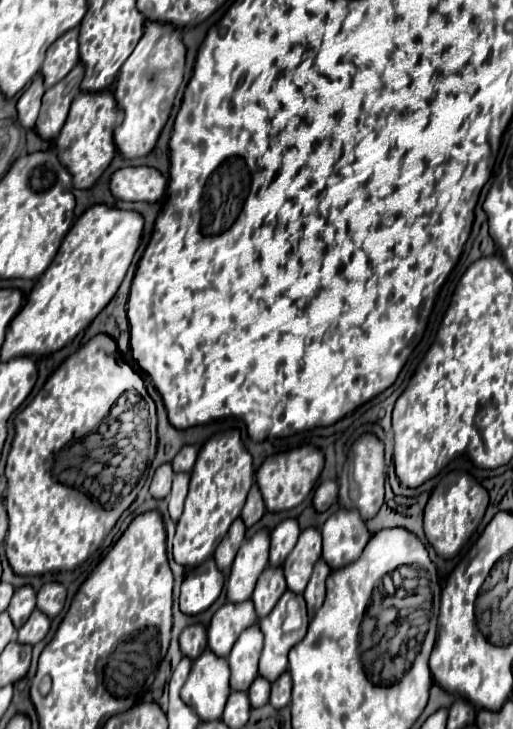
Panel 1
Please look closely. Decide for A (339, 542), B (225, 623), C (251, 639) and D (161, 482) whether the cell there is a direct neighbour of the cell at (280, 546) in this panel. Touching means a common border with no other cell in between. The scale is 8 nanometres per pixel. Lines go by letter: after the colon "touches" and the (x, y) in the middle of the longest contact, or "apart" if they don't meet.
A: apart
B: apart
C: apart
D: apart

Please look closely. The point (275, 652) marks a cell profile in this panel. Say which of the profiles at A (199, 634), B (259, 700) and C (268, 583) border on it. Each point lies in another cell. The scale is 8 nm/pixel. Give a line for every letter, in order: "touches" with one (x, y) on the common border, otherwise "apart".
A: apart
B: touches (265, 678)
C: touches (273, 606)

